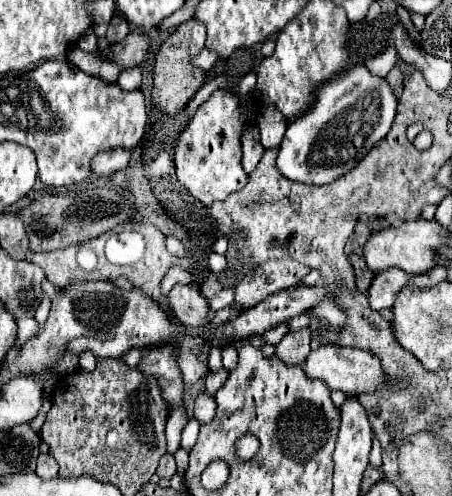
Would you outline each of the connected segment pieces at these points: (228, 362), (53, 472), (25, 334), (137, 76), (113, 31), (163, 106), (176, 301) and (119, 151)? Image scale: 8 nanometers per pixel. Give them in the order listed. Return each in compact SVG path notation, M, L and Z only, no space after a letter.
M226 345L222 349L222 359L224 359L224 369L234 369L238 365L238 349L234 345Z
M40 453L40 455L38 455L36 475L42 477L42 479L52 479L52 477L58 475L58 463L56 463L56 459L54 459L50 453L46 453L46 455Z
M26 315L26 317L20 317L16 321L16 325L18 325L18 333L16 333L16 345L14 347L20 349L24 343L30 341L30 337L34 337L38 333L38 323L34 317Z
M130 67L130 69L122 69L120 77L118 77L118 85L126 91L138 89L142 83L142 67Z
M114 15L112 21L110 21L110 25L108 25L106 39L108 39L110 43L120 43L128 33L130 33L130 25L126 23L126 19L120 17L120 15Z
M190 19L182 23L160 47L160 53L154 63L154 107L164 113L178 113L186 107L186 103L194 97L194 93L204 85L204 71L190 65L190 57L200 53L206 41L206 27L202 23L196 23L196 19Z
M174 285L168 293L168 301L176 319L188 329L196 329L210 321L208 299L194 289L194 285Z
M116 147L114 151L102 151L92 159L92 171L100 177L112 175L112 173L116 173L128 165L130 155L132 153L122 149L122 147Z

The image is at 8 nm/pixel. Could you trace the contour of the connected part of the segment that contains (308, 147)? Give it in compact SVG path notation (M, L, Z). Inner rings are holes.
M356 65L350 71L346 71L344 75L328 81L326 85L322 85L316 91L316 101L314 105L310 105L310 109L300 115L294 117L284 133L284 139L280 143L280 151L278 151L278 159L276 159L276 167L278 171L286 177L292 179L296 183L308 183L308 185L328 185L332 181L336 181L338 177L346 175L350 169L354 169L358 165L358 161L380 141L386 137L386 133L392 127L394 115L396 115L396 97L390 89L390 85L386 83L386 79L372 75L364 65Z

